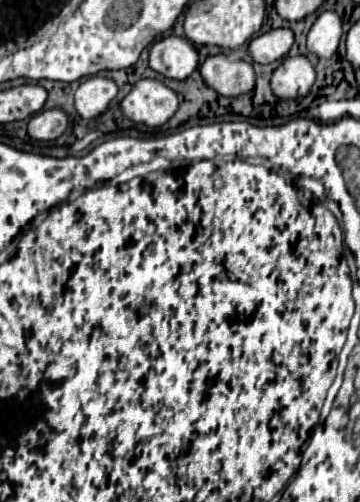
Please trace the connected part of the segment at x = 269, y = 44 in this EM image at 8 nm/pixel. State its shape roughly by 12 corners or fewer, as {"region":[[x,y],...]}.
{"region":[[280,28],[252,38],[248,52],[258,64],[288,56],[294,34]]}

